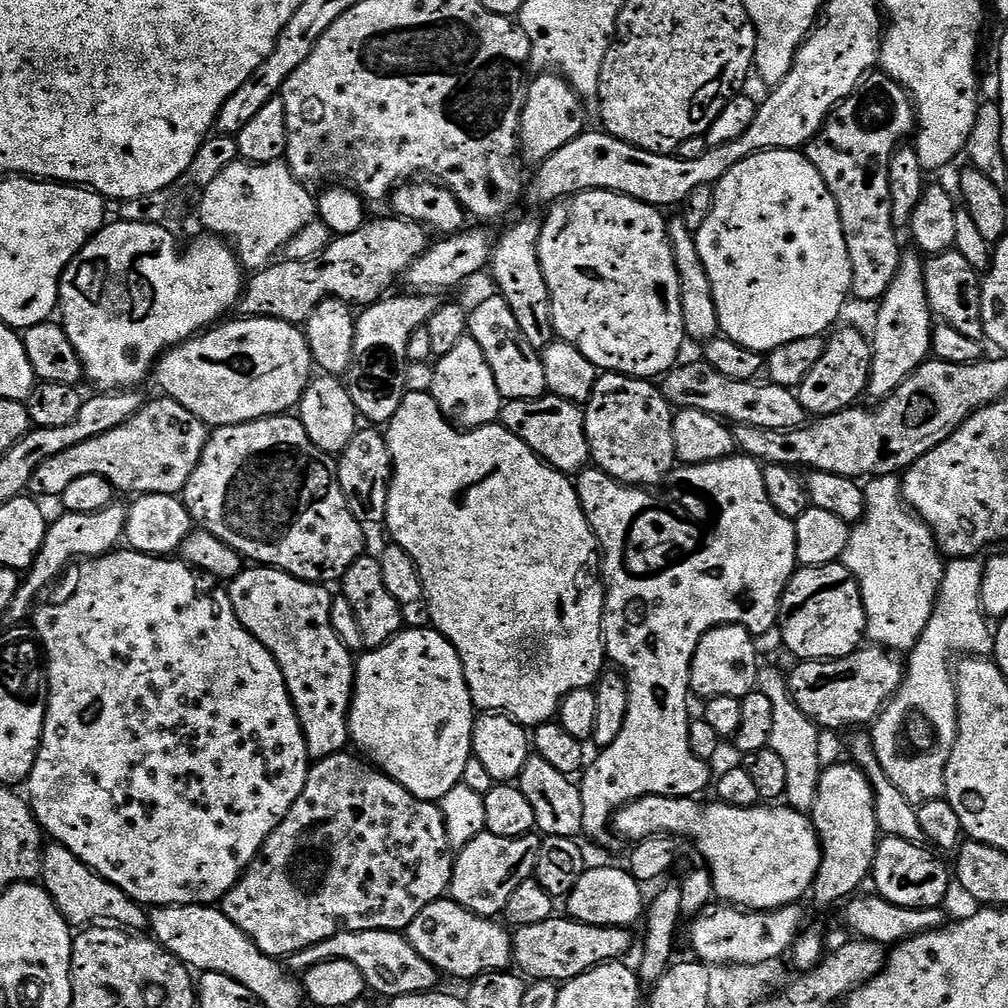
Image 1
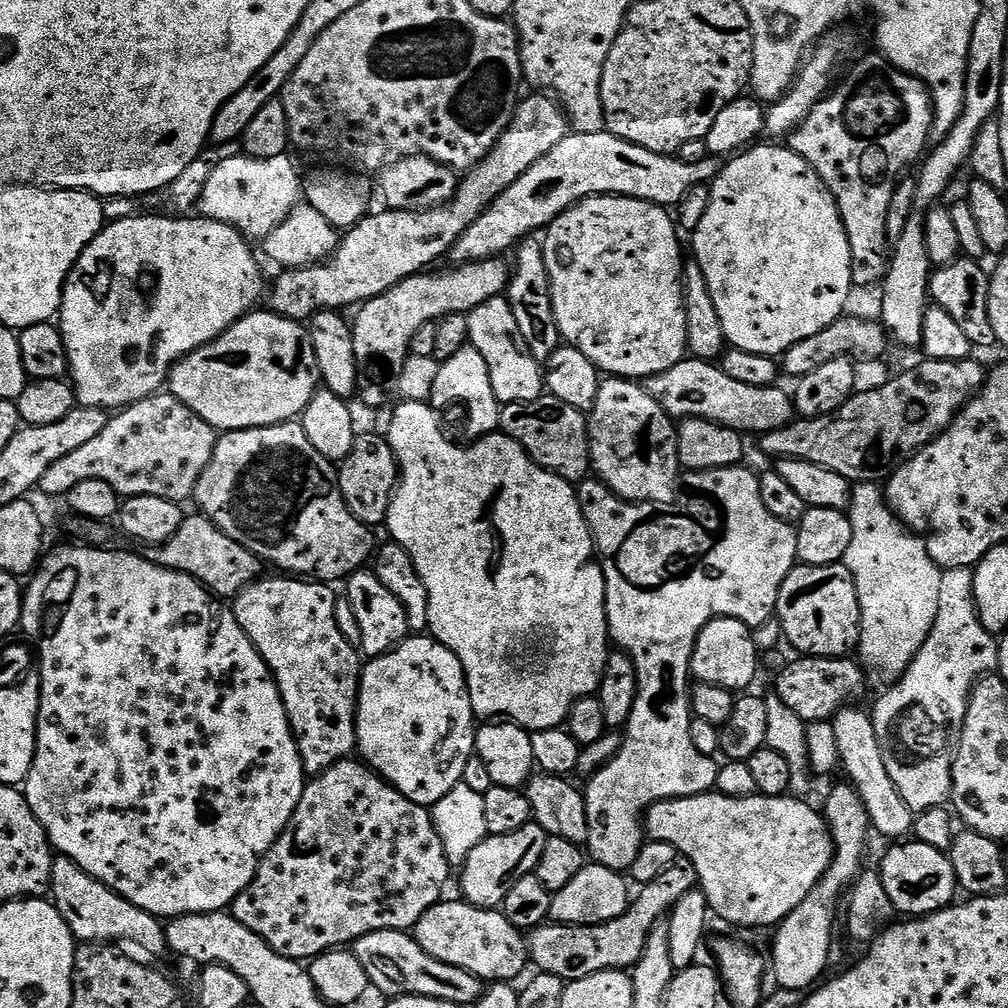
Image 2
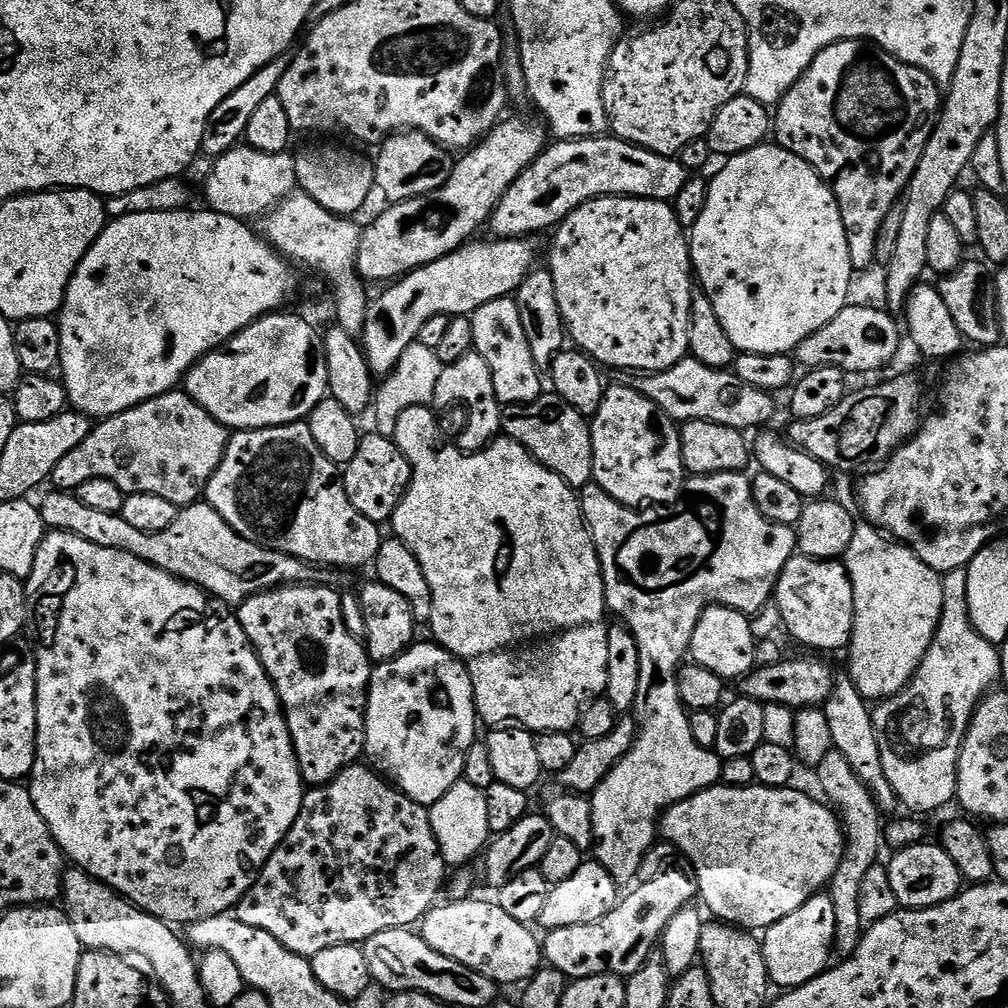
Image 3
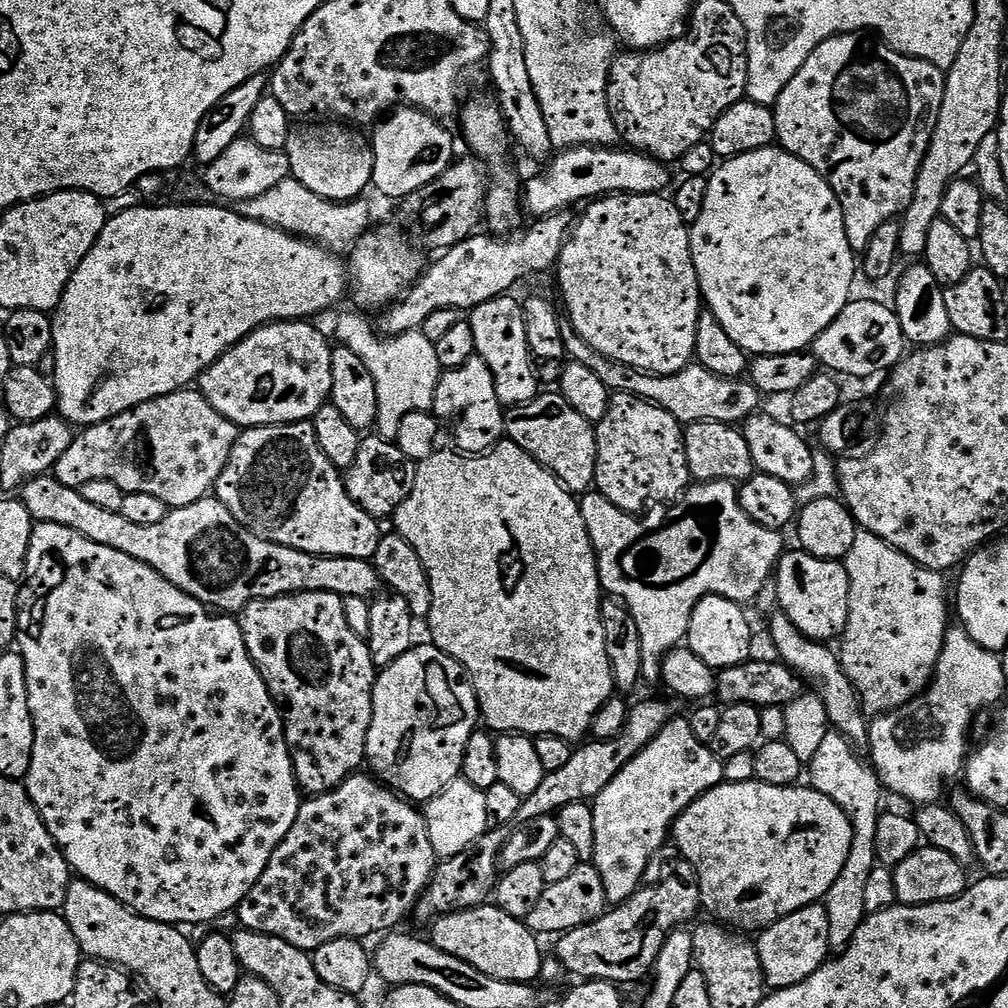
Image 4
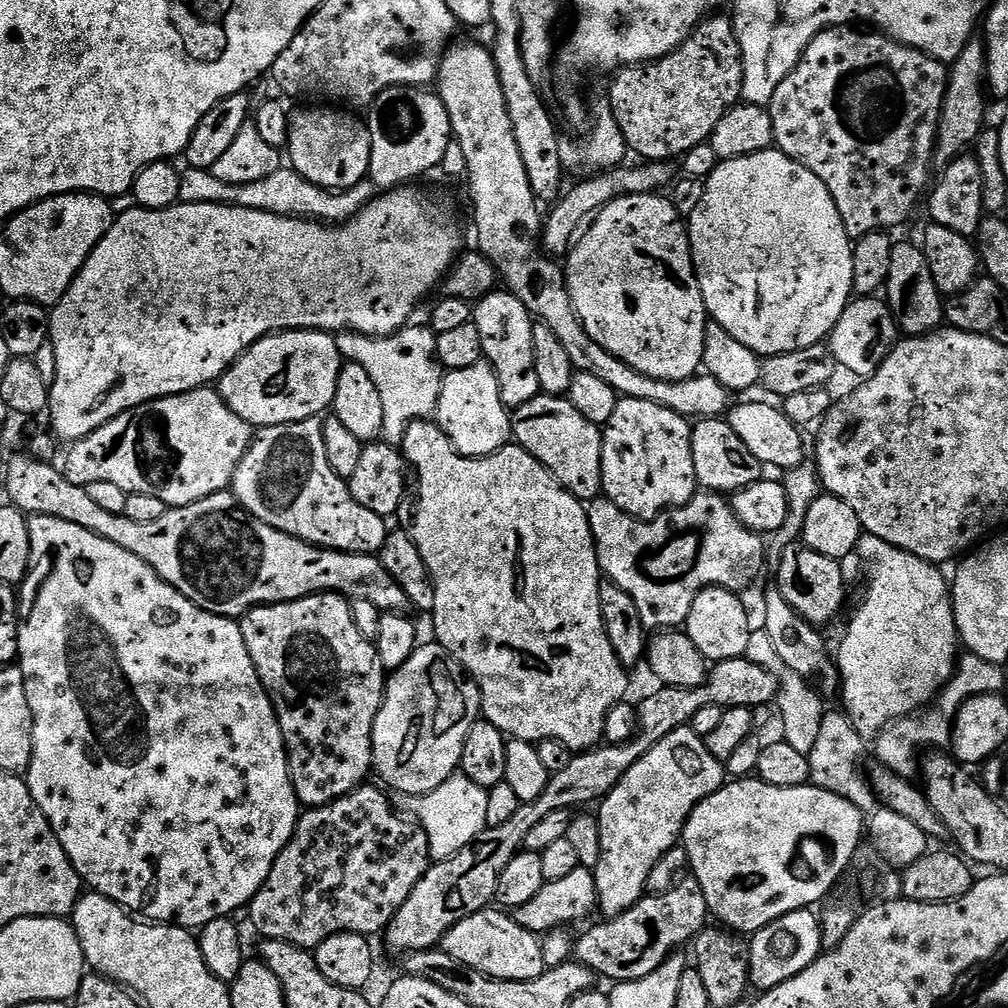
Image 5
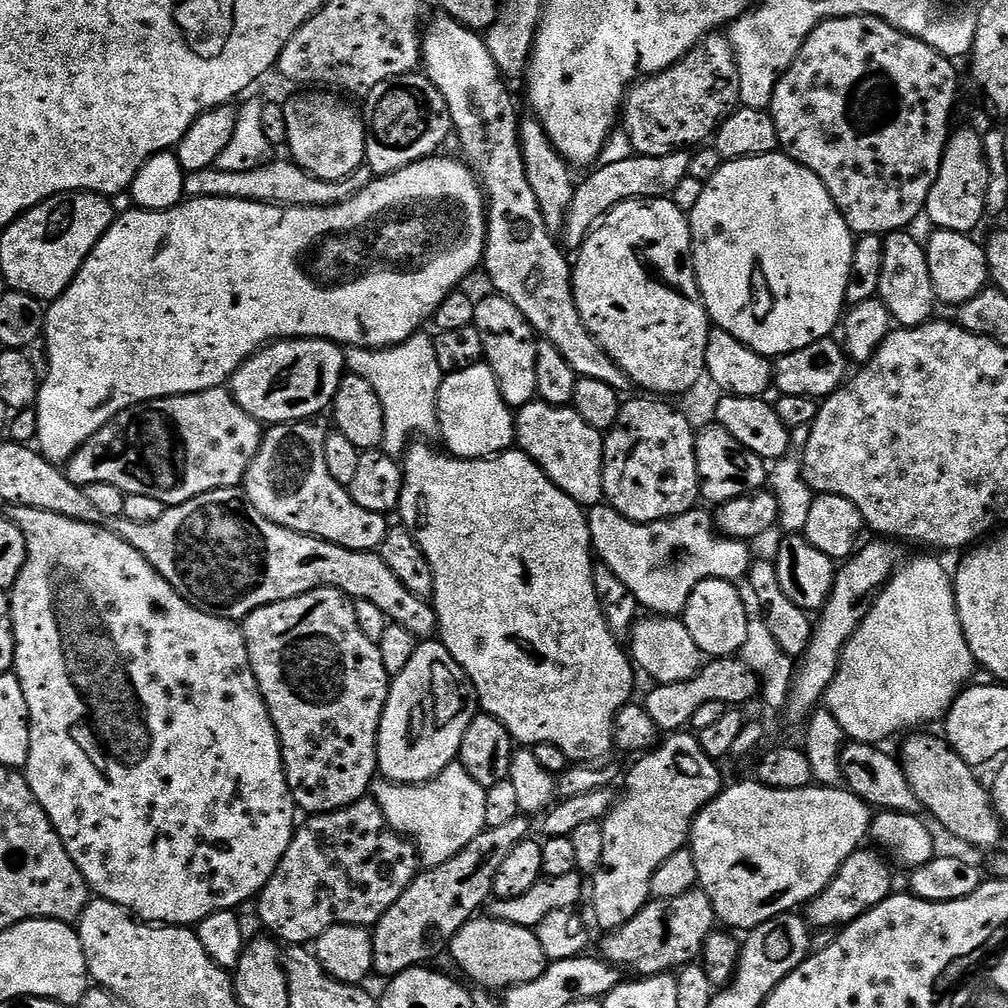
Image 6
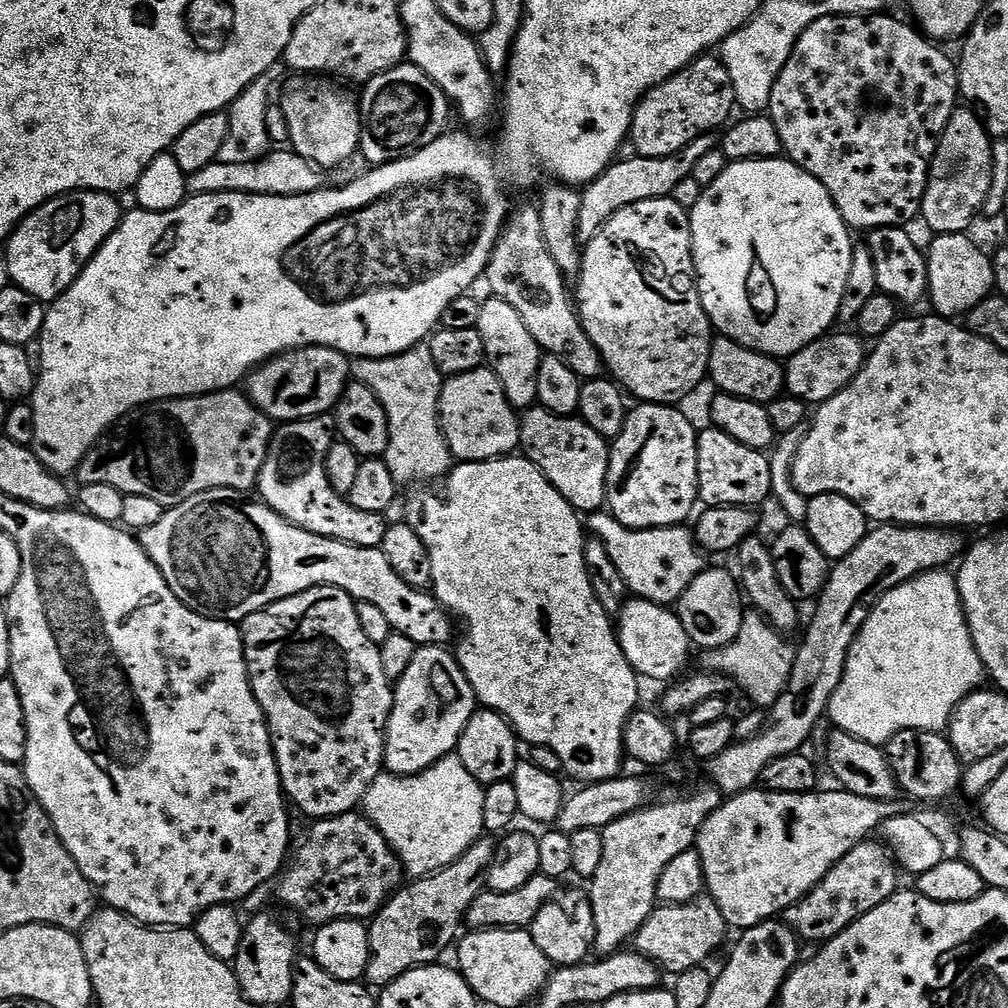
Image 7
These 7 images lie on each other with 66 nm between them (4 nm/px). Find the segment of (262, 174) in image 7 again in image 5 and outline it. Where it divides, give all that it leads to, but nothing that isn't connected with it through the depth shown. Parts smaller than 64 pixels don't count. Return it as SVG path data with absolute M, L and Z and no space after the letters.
M282 166L270 178L262 178L249 184L218 182L207 168L185 167L180 172L180 199L182 204L229 204L250 210L273 212L279 216L311 218L317 222L343 222L357 216L377 195L378 189L371 179L363 180L358 186L343 190L329 190L314 186L302 174L290 166Z

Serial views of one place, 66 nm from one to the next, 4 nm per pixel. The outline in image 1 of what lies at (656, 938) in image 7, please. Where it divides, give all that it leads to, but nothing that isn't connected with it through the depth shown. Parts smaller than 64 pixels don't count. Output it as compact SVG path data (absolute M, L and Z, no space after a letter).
M553 918L546 922L538 922L538 926L522 926L515 929L512 937L512 959L515 967L525 972L525 977L532 976L533 981L549 980L563 982L573 980L586 974L600 964L611 964L624 958L632 948L632 932L627 928L599 928L589 924L579 924L571 918Z

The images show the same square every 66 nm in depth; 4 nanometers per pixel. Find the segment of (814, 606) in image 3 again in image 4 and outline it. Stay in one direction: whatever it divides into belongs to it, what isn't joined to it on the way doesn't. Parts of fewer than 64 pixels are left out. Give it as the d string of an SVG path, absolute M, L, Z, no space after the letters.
M803 550L785 551L774 573L774 588L780 599L779 611L806 634L806 638L832 642L843 637L848 621L850 582L848 572L838 560L823 560Z

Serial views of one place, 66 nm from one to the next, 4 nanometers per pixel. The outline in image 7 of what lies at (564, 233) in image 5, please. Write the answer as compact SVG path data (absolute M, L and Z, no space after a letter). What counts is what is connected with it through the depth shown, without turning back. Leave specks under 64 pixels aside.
M709 134L699 136L681 152L675 152L662 158L632 154L629 160L617 159L598 179L590 181L580 192L582 210L578 210L576 237L579 238L581 245L586 245L592 241L604 229L606 221L614 218L614 214L618 214L618 210L622 210L626 206L634 206L638 202L671 197L674 186L678 186L678 182L682 182L682 178L691 176L694 165L705 154L710 154L710 150L714 150L717 146L717 137Z

